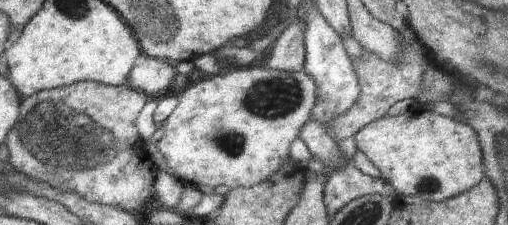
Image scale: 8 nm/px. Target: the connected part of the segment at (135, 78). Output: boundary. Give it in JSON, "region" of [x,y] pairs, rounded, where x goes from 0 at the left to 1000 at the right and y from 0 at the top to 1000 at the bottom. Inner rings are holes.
{"region":[[[278,231],[254,324],[250,373],[295,440],[317,440],[335,413],[346,324],[343,284]]]}

